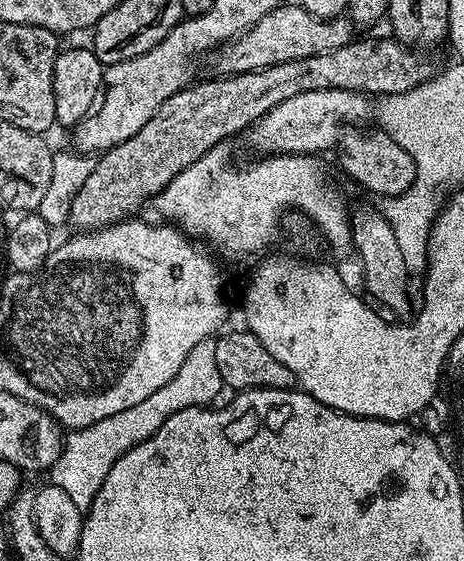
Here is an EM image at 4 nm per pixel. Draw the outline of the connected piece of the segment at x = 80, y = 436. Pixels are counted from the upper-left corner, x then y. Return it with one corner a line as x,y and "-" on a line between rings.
213,337
203,339
203,343
195,343
191,347
191,355
183,359
183,367
175,371
175,379
163,383
155,395
147,395
143,403
135,403
135,407
127,407
127,411
119,411
116,415
107,415
107,419
99,419
99,423
91,423
91,427
74,429
64,438
59,459
55,459
53,468
48,470
48,480
55,487
63,487
67,496
75,502
75,507
88,511
99,487
103,487
103,479
111,467
131,447
151,439
175,411
183,411
196,405
212,406
213,401
223,392
219,367
215,367
215,340

